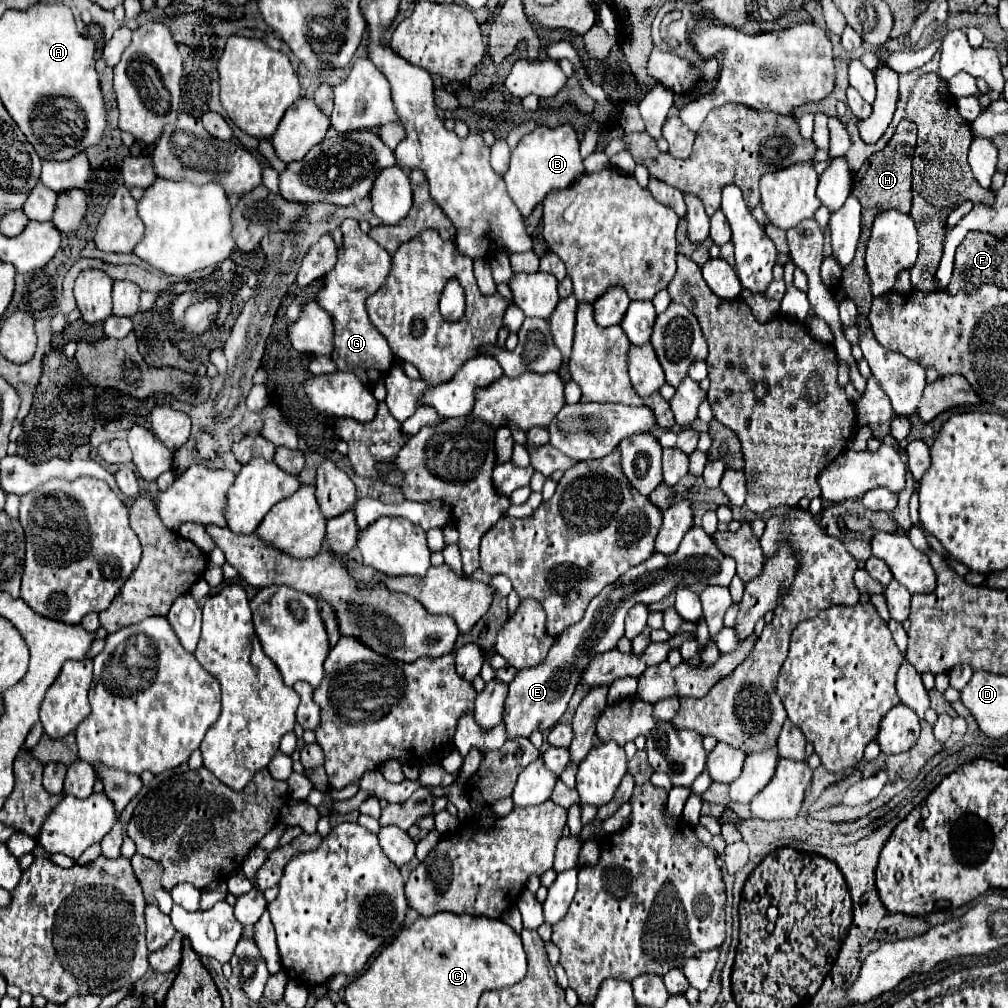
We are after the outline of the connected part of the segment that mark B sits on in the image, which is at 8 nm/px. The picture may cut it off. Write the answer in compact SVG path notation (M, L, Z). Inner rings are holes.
M562 124L556 128L536 126L536 130L526 134L520 140L520 144L512 150L510 168L504 174L504 182L506 182L508 196L518 206L520 214L530 216L534 206L538 202L542 202L550 190L568 188L582 174L584 174L584 166L582 166L582 158L578 154L578 138L576 138L572 126L568 126L568 124Z

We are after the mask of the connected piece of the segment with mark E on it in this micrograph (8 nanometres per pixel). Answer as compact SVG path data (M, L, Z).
M692 528L672 556L660 556L658 552L644 564L630 568L624 576L620 576L620 580L616 580L616 584L604 588L588 604L586 614L578 624L570 626L564 634L556 638L554 646L540 666L520 670L518 676L508 684L510 692L504 702L504 722L508 738L530 736L534 730L548 732L562 718L588 660L592 658L592 654L616 648L618 640L624 636L624 618L634 604L660 602L680 586L730 586L734 574L736 560L722 554L702 528Z

